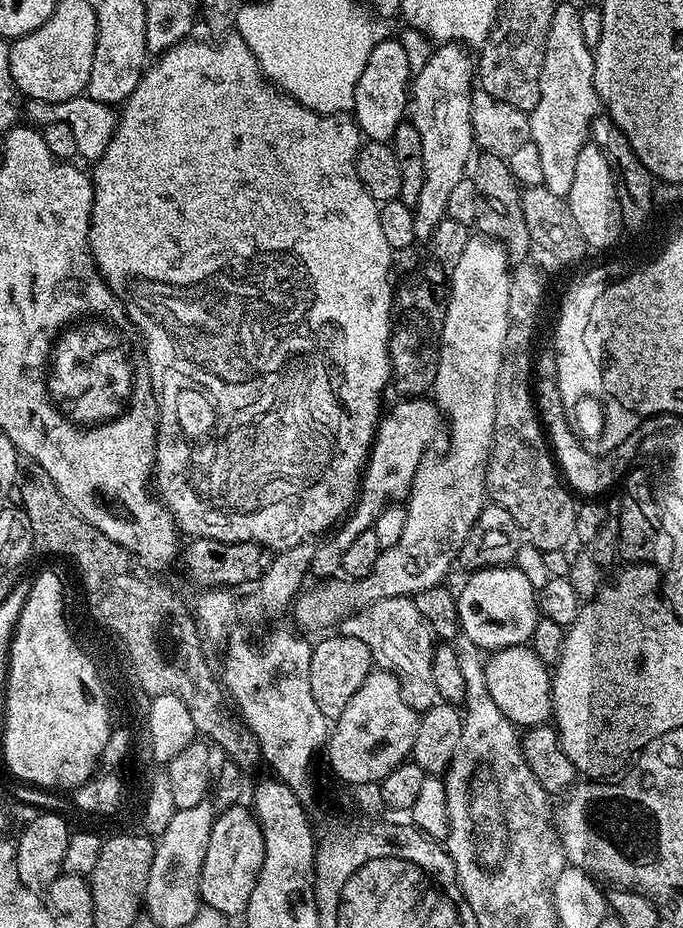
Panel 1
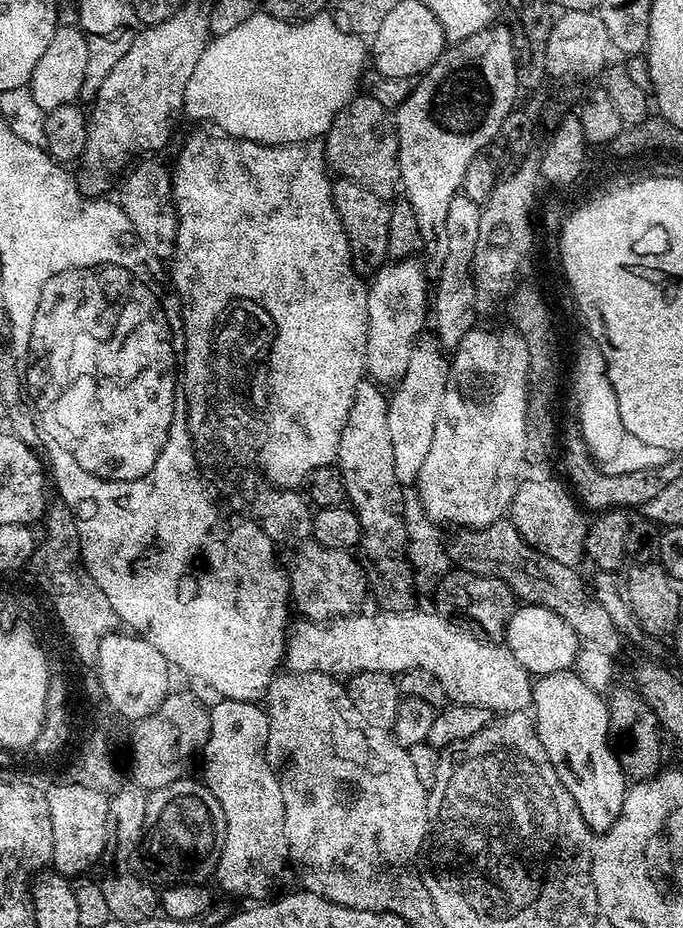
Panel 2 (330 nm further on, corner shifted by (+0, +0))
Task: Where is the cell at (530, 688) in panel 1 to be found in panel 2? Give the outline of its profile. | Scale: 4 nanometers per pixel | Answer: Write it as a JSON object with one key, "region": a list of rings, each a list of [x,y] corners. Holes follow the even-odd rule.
{"region":[[[575,671],[555,672],[533,683],[531,711],[542,750],[546,750],[546,758],[550,758],[562,786],[570,790],[570,798],[574,798],[589,831],[608,832],[622,810],[626,777],[610,747],[605,697],[586,686]]]}

